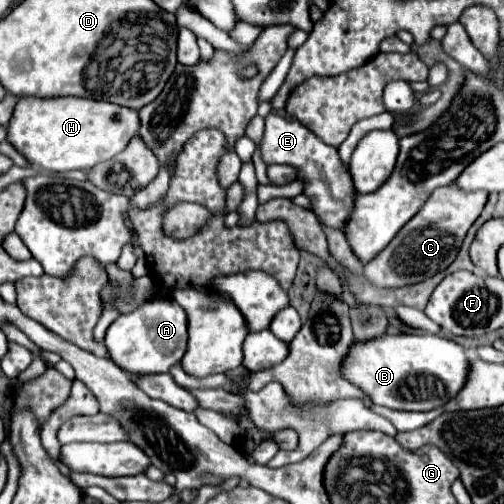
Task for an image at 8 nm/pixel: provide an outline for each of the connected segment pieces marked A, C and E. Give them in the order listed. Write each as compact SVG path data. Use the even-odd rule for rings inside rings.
M153 299L113 321L105 335L109 359L127 375L167 373L187 349L187 317L173 299Z
M453 185L439 187L437 191L433 191L431 197L425 201L425 205L419 209L419 213L403 225L403 229L377 255L377 259L365 265L367 281L381 289L397 289L421 283L433 277L435 273L445 271L453 263L465 239L465 233L483 211L485 201L487 191L465 193Z
M271 111L265 119L265 135L261 141L261 153L267 165L285 163L285 165L297 167L301 171L299 179L305 179L305 195L309 195L313 201L313 213L325 225L343 231L345 219L349 217L349 211L353 207L355 191L349 179L349 171L341 167L337 147L323 143L315 133L311 133L291 115L283 111Z

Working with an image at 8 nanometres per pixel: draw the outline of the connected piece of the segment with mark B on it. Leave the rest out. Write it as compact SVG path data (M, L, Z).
M389 335L353 341L341 361L341 377L359 387L375 405L395 411L431 411L443 407L465 385L469 357L461 345L439 335Z

